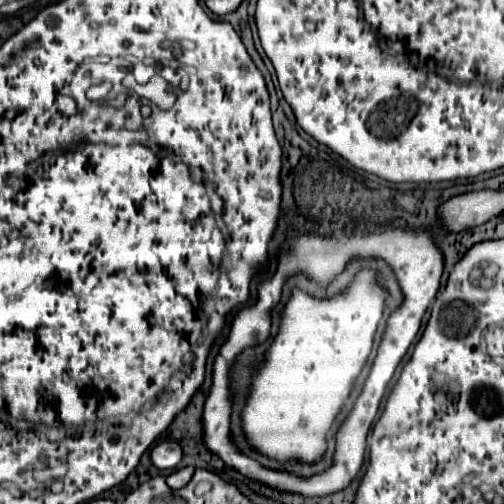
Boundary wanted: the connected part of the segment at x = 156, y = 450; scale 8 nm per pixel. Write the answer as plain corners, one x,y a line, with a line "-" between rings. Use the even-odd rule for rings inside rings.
174,440
160,442
150,450
150,462
160,470
172,470
180,464
180,460
182,460
182,448

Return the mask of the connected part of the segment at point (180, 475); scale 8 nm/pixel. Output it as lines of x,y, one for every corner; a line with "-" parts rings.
192,466
178,468
178,470
174,470
174,472
166,478
166,484
168,484
172,490
178,490
178,488
182,488
182,486
186,486
186,484
190,482
192,472
194,472
194,468
192,468

